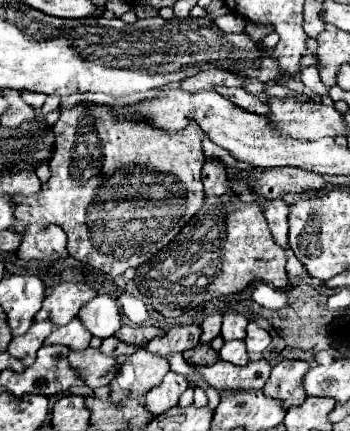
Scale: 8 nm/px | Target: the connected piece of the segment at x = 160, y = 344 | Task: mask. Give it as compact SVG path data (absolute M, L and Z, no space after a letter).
M174 326L164 336L150 340L146 344L146 350L152 354L158 354L162 358L168 358L172 354L182 354L190 348L196 348L200 342L200 326Z

